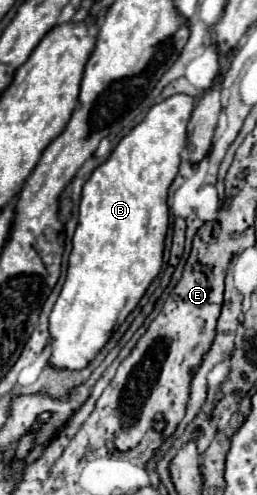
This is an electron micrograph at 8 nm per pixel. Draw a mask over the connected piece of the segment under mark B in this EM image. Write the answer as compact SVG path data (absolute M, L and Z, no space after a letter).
M182 93L156 103L84 183L66 281L50 315L52 365L86 367L158 275L168 231L168 189L178 175L192 109L194 99Z

